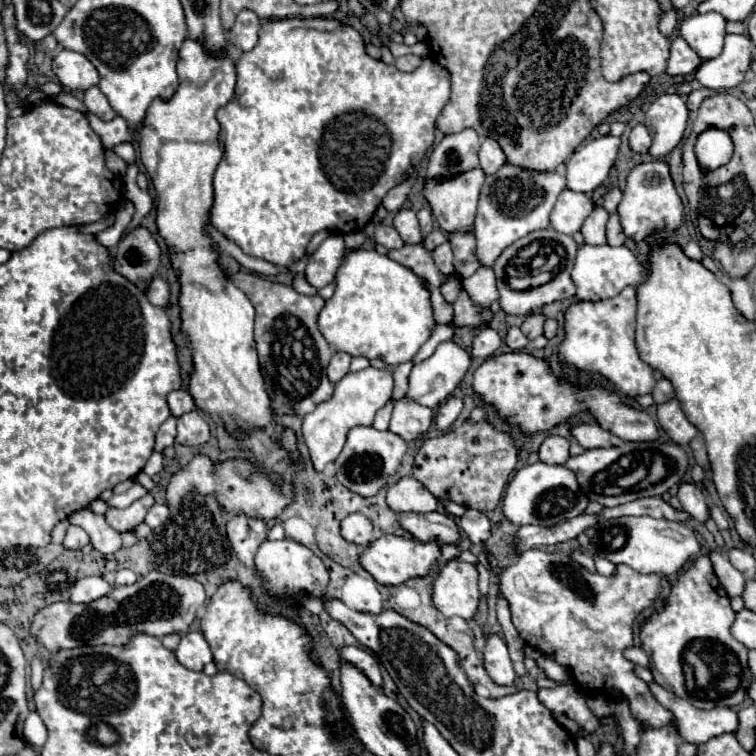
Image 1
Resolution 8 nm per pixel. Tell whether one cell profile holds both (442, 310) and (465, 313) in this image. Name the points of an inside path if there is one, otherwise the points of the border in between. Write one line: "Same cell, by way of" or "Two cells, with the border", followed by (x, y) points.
Two cells, with the border (453, 304), (453, 310), (455, 315), (455, 327)

